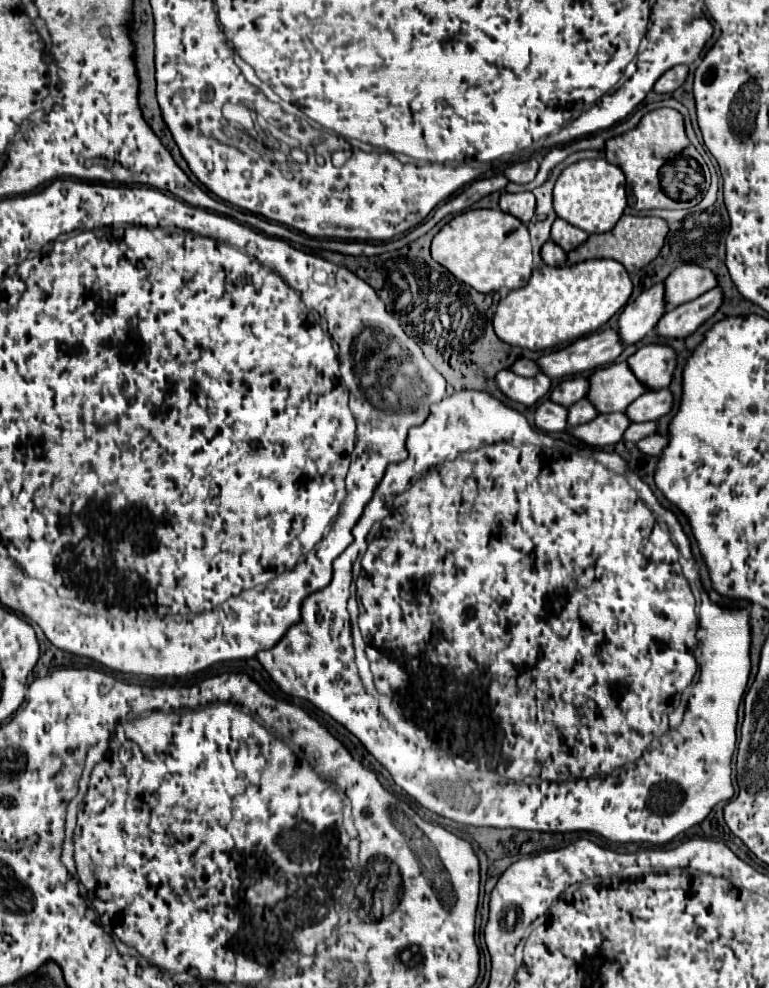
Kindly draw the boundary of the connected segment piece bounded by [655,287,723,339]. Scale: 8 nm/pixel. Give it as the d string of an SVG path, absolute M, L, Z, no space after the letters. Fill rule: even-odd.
M719 287L703 293L701 297L667 309L659 319L655 331L659 337L667 339L683 339L689 337L701 323L705 323L723 303L723 293Z

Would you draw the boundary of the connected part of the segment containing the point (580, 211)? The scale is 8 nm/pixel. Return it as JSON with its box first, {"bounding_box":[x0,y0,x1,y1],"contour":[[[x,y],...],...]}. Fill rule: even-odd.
{"bounding_box":[553,159,627,233],"contour":[[[583,159],[569,165],[555,181],[553,189],[553,209],[557,217],[567,223],[587,231],[587,233],[605,233],[615,227],[623,209],[627,207],[625,195],[625,175],[617,165],[607,163],[605,159]]]}

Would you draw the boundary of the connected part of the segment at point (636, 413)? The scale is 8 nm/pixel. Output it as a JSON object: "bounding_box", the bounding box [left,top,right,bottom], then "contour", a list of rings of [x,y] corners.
{"bounding_box":[625,389,673,423],"contour":[[[669,389],[661,391],[647,391],[641,397],[637,397],[625,411],[629,421],[641,423],[641,421],[657,421],[659,417],[667,415],[671,411],[673,397]]]}

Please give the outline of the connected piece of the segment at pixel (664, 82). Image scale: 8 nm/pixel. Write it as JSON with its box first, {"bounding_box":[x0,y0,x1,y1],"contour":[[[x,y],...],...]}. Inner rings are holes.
{"bounding_box":[653,65,687,93],"contour":[[[677,65],[677,67],[665,71],[657,79],[657,83],[655,83],[653,89],[657,93],[673,93],[677,87],[681,87],[685,83],[685,79],[687,79],[687,67],[685,65]]]}

